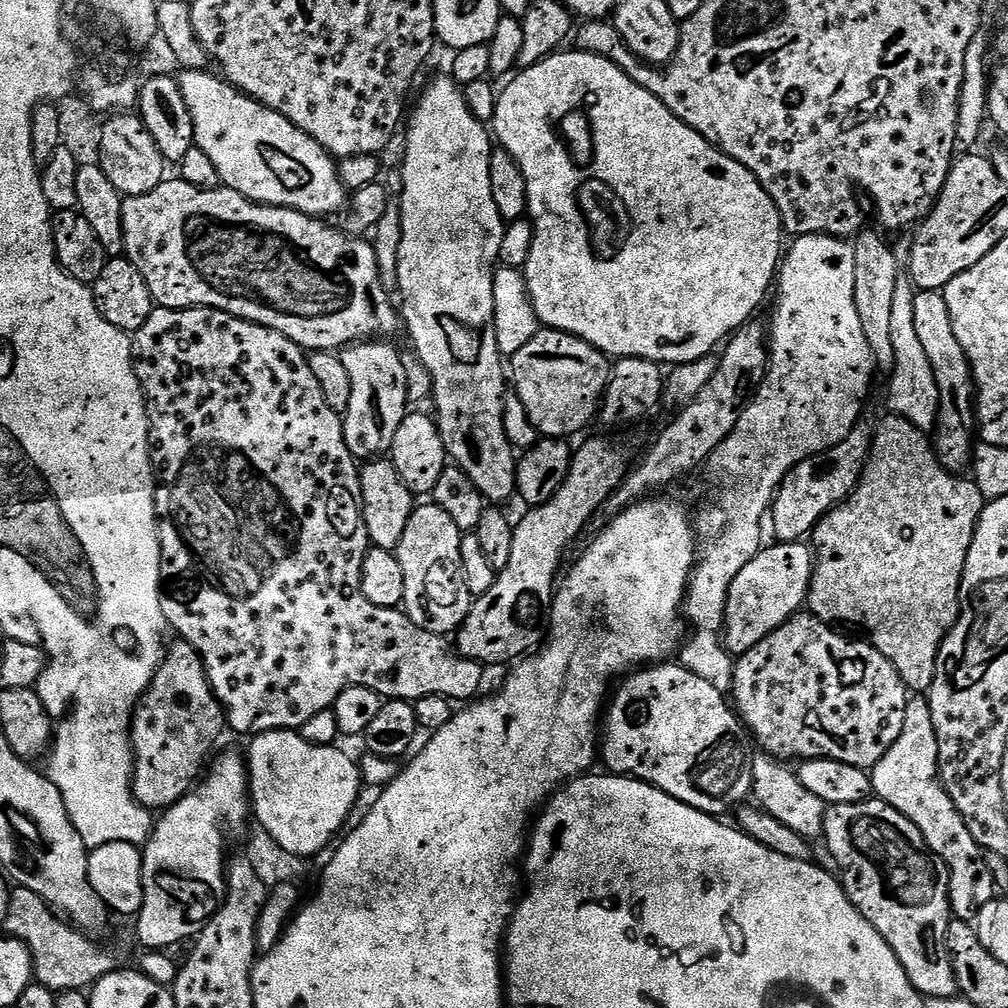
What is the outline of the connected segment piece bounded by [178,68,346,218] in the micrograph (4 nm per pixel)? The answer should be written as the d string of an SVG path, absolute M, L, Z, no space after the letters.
M185 68L179 73L178 79L182 98L186 98L186 106L194 122L195 147L201 148L210 157L210 162L214 162L223 187L232 188L247 200L255 200L257 204L272 204L275 208L293 208L317 218L327 217L329 215L327 212L339 213L345 207L346 189L342 186L336 169L337 161L325 148L318 146L318 142L314 142L310 134L298 130L294 122L264 107L239 88L229 84L215 71Z

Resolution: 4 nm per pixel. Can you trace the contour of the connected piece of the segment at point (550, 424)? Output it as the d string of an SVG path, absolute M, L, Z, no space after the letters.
M544 328L537 331L534 338L530 338L530 342L526 342L526 346L522 346L522 350L518 350L510 357L510 384L514 387L514 394L522 402L522 406L526 406L526 414L530 418L530 422L536 427L537 433L544 438L572 438L575 432L580 432L587 426L591 420L597 415L598 409L604 399L604 391L608 385L610 375L610 360L605 353L600 352L592 344L587 344L585 340L578 339L577 336L571 336L568 332L558 332L554 328Z

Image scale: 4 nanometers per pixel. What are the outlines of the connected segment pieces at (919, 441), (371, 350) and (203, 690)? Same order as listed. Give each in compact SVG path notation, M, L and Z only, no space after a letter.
M901 416L885 417L875 425L871 451L856 488L847 499L829 509L810 533L814 563L806 608L829 626L849 624L861 628L870 643L898 670L906 687L924 694L934 682L942 642L960 613L962 574L986 501L975 479L967 480L964 474L944 467L921 429Z
M373 338L353 342L339 353L342 366L350 373L350 406L342 413L346 446L357 458L380 458L391 453L394 434L407 418L408 368L392 342Z
M177 639L176 645L169 647L164 654L164 662L161 664L160 669L156 671L156 676L152 680L152 685L145 690L144 695L140 697L139 704L136 705L136 711L132 718L132 754L134 763L132 766L132 792L136 796L136 801L143 805L144 808L149 810L167 810L172 805L179 802L187 792L191 792L194 785L197 783L198 777L201 775L200 767L204 764L204 759L208 755L213 755L212 747L216 744L216 739L220 736L220 731L225 731L226 717L221 705L220 699L212 692L212 684L208 680L208 672L204 668L204 659L200 657L199 652L196 651L194 646L190 646L184 640Z

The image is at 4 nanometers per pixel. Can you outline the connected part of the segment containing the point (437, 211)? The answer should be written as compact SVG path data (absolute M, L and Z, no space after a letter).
M451 75L440 76L420 96L416 109L411 109L406 120L406 158L402 169L404 189L400 192L400 245L396 248L396 280L400 283L402 304L402 320L406 325L406 332L412 335L412 344L416 347L416 356L424 363L426 371L432 375L432 396L436 399L434 419L440 427L444 449L448 451L451 463L461 468L474 486L484 495L485 501L504 502L500 500L513 499L516 491L516 461L517 453L506 438L506 426L502 422L504 413L504 397L506 395L506 364L496 341L496 327L494 326L494 278L500 264L500 247L506 221L498 214L498 206L494 206L494 194L490 190L490 158L494 151L494 140L486 129L485 121L478 119L464 101L461 85L457 84Z

